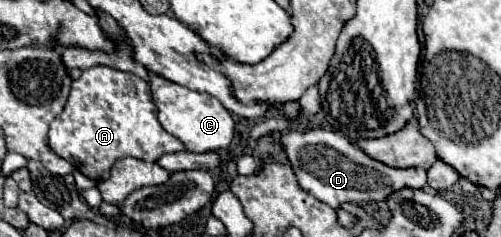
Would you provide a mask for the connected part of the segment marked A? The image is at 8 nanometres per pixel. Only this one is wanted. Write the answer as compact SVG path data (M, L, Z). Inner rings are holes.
M108 65L84 69L80 79L72 83L64 111L50 123L50 147L58 157L70 161L94 181L104 181L114 161L122 157L156 161L164 153L184 149L184 145L160 125L150 85L134 73Z

